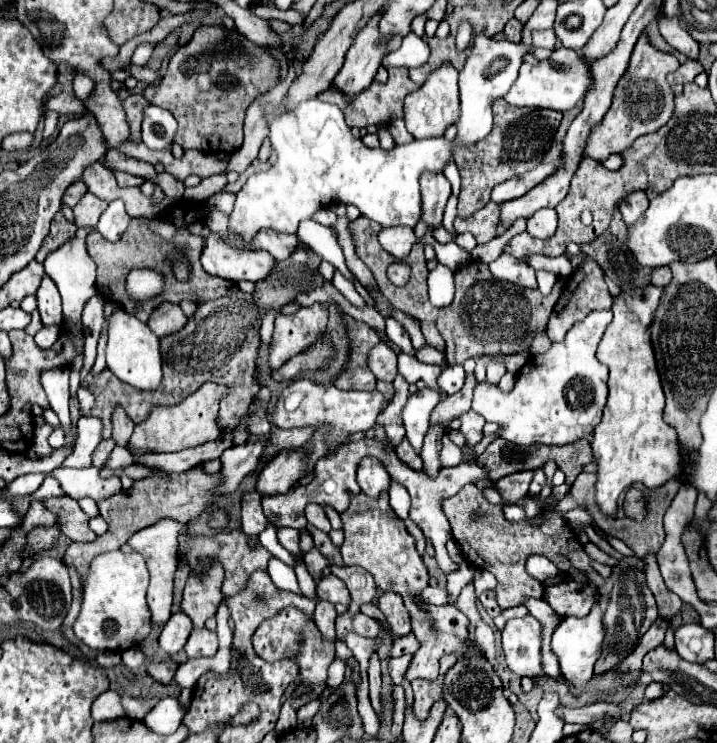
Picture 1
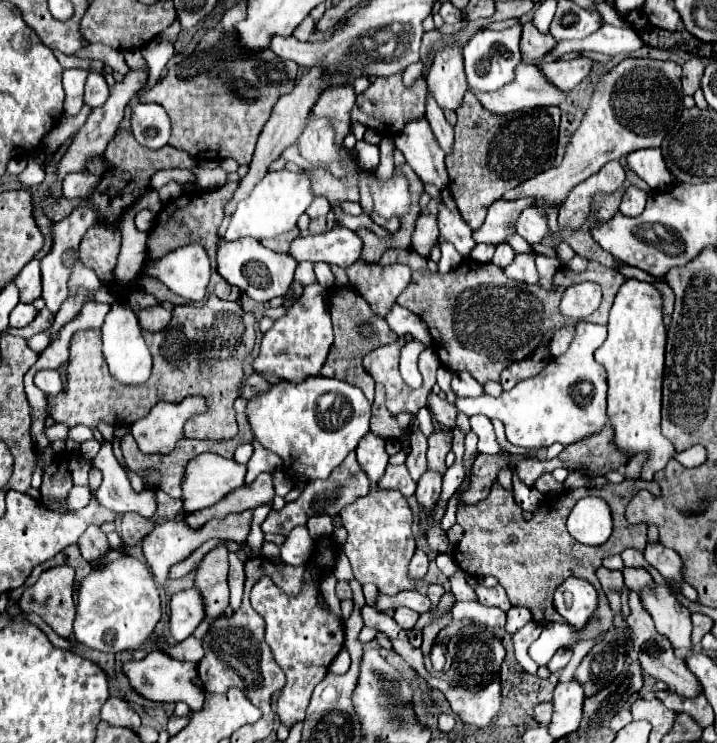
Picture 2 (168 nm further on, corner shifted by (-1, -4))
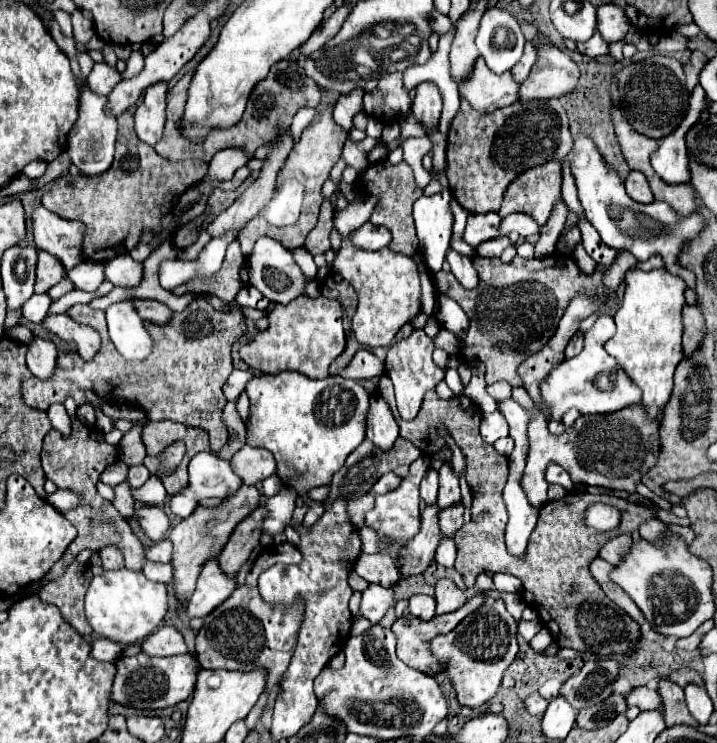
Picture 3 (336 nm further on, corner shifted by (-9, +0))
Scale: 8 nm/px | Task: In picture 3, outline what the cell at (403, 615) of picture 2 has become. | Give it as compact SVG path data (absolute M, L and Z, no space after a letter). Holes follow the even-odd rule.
M416 594L408 600L408 612L420 620L430 620L434 616L434 608L436 602L432 596L424 596L424 594Z

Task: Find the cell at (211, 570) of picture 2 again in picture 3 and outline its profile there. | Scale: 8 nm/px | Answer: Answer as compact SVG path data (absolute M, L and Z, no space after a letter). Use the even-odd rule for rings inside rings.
M258 506L248 518L244 518L234 528L228 544L220 552L218 564L220 564L220 570L228 578L238 576L238 572L246 564L250 552L260 544L260 526L262 526L264 516L266 516L266 510L262 506Z

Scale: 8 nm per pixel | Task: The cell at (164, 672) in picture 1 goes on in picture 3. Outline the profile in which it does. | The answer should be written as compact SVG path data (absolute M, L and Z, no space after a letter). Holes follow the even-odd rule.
M138 654L138 656L120 656L116 660L116 680L110 698L128 704L134 708L168 708L176 706L178 702L186 700L196 686L196 676L198 676L198 662L190 654L180 654L180 656L170 656L170 658L152 658L148 654Z

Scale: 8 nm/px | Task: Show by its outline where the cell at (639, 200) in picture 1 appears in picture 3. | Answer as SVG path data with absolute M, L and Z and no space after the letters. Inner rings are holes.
M632 170L630 176L628 176L628 180L626 180L626 192L628 192L628 196L630 196L632 200L636 200L636 202L642 202L642 204L654 202L654 196L652 196L652 192L650 192L650 186L648 186L648 182L646 182L646 176L642 176L642 174L636 172L636 170Z

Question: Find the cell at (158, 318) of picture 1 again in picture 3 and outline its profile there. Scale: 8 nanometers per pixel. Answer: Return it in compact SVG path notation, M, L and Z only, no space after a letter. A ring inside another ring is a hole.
M134 300L134 308L138 310L138 314L148 320L148 322L154 322L158 326L164 326L164 322L170 322L172 318L172 310L158 302L158 300Z

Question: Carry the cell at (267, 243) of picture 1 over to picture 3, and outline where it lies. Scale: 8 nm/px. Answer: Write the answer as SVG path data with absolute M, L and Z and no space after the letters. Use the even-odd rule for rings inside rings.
M366 222L358 230L354 230L346 240L360 250L382 250L384 246L390 244L390 238L392 236L388 230L384 230L382 226L372 226L370 222Z

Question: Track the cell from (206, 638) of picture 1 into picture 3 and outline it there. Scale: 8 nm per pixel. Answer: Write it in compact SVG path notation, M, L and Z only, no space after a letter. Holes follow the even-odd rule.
M162 626L150 638L142 642L142 650L148 656L178 656L188 654L188 646L182 634L174 626Z

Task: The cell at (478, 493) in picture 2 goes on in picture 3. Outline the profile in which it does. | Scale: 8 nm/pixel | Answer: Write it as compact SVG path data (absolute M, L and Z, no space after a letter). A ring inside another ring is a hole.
M456 502L454 506L448 506L446 510L440 510L440 530L442 536L454 536L456 530L462 528L462 514L464 514L464 502Z

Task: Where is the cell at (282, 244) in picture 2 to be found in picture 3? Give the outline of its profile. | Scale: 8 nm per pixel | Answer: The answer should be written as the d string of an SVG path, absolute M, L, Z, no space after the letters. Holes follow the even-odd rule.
M328 104L324 106L320 112L318 112L318 118L316 122L312 122L308 128L304 128L302 132L302 140L298 146L294 146L294 150L290 152L282 172L278 178L296 178L300 180L304 186L306 186L306 196L304 196L304 204L302 204L302 214L298 218L296 224L292 226L286 226L286 228L276 228L276 226L270 226L266 224L262 218L254 218L250 220L244 230L240 232L238 240L242 244L242 254L248 256L250 254L250 248L254 246L254 242L260 238L260 236L270 236L274 240L278 240L282 246L286 246L288 250L294 250L294 248L300 248L304 246L304 238L308 236L308 232L316 226L316 220L318 220L318 210L320 210L320 204L324 202L320 190L322 190L322 184L328 180L328 174L332 170L332 166L340 160L340 154L342 154L342 146L348 138L348 132L342 130L342 126L338 126L332 118L332 112L334 112L334 104Z

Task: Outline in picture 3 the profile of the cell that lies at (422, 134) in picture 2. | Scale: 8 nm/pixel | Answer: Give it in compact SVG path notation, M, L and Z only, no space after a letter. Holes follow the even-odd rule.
M422 82L416 86L416 98L412 104L412 114L418 118L422 126L426 126L426 134L434 134L438 130L442 112L442 96L432 82Z

